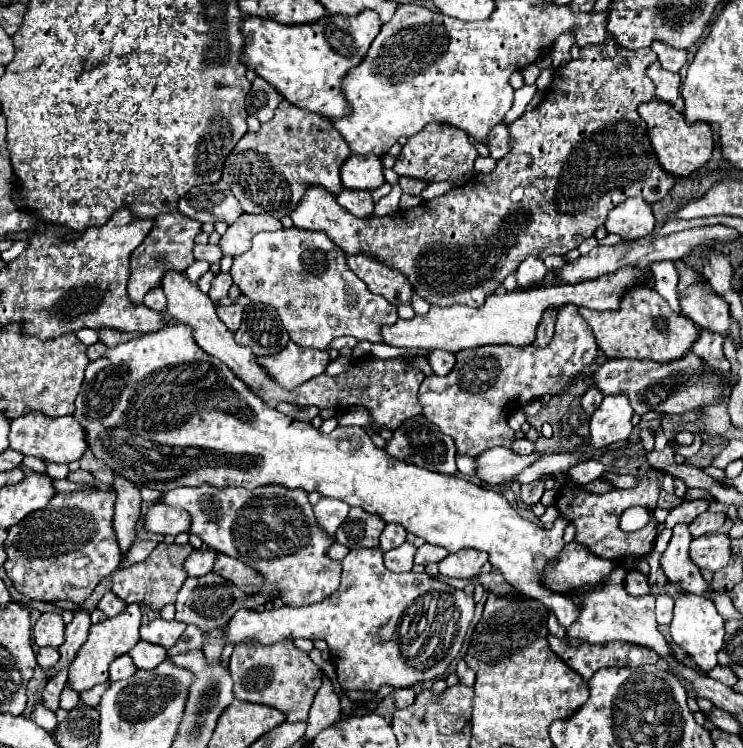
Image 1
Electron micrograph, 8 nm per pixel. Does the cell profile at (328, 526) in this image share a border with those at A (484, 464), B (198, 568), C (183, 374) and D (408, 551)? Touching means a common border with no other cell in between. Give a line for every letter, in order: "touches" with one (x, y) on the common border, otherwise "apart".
A: apart
B: apart
C: touches (337, 499)
D: apart

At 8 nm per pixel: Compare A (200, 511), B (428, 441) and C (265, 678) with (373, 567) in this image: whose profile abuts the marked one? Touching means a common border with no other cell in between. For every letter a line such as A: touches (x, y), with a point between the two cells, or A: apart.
A: touches (324, 597)
B: apart
C: touches (262, 643)

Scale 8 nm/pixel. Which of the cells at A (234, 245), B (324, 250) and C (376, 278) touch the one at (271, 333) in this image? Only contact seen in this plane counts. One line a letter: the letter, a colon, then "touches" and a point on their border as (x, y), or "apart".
A: apart
B: touches (270, 306)
C: apart

